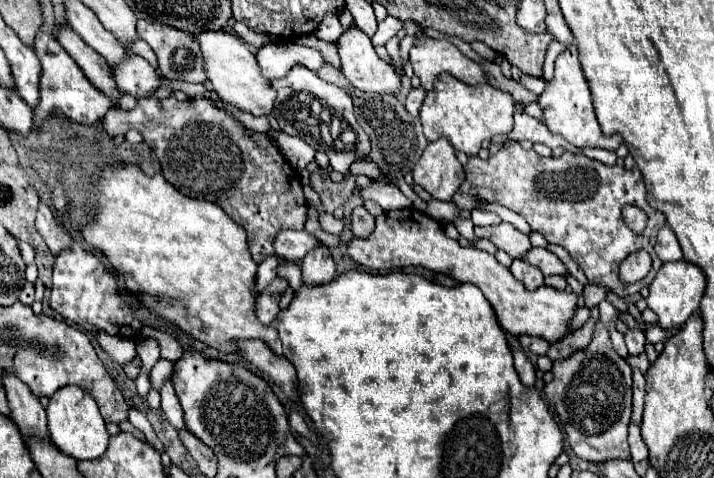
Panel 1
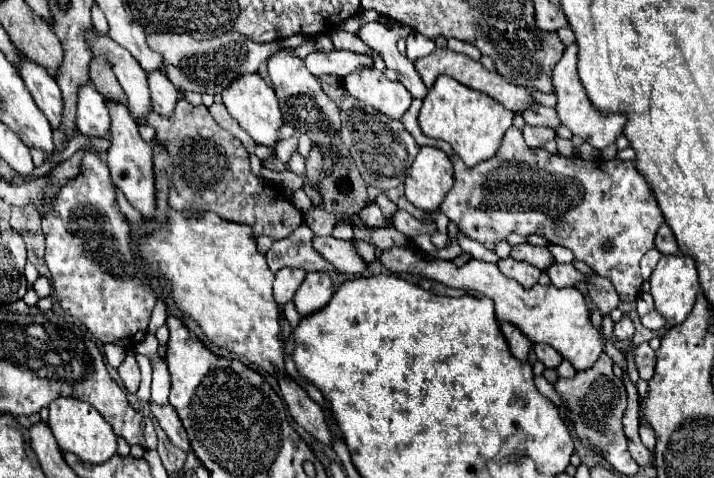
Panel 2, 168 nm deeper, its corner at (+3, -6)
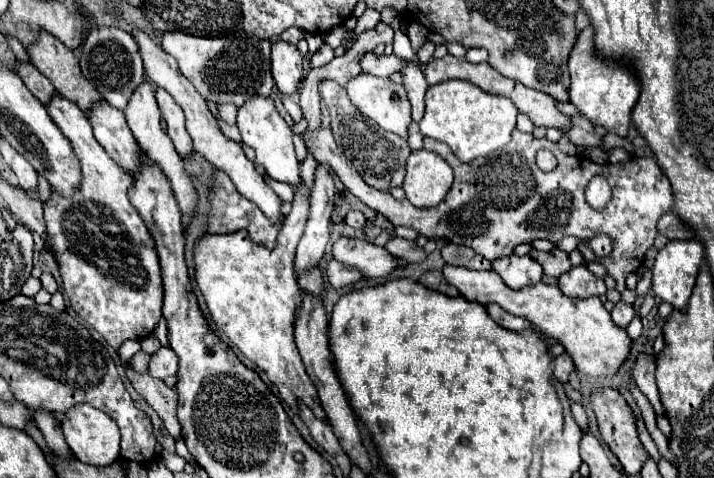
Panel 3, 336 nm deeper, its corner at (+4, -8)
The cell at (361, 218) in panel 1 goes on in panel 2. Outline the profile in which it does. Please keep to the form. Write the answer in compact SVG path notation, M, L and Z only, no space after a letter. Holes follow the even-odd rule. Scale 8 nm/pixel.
M385 226L385 228L369 228L371 232L371 244L377 250L387 250L389 246L415 246L407 236L403 236L401 232L397 232L393 226Z

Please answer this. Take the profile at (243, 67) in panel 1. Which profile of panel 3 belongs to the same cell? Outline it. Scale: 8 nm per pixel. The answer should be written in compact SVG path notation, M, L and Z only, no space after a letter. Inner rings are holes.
M254 96L254 100L250 100L250 104L244 104L242 108L238 108L238 128L242 134L242 142L254 150L256 162L260 166L264 166L264 170L274 180L290 184L292 190L296 190L302 184L300 160L296 158L294 142L292 142L294 134L292 134L290 126L284 122L284 118L276 112L274 100L262 100L262 98Z

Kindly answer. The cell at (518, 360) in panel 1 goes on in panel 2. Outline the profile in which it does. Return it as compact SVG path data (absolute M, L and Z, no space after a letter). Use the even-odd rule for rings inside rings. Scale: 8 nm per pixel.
M501 324L501 332L503 332L513 356L521 362L527 362L527 354L531 348L529 338L521 330L515 330L515 326L511 326L511 324Z

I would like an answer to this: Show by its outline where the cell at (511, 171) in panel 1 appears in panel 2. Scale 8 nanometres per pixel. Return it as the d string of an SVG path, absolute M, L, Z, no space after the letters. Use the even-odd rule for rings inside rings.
M509 128L501 140L501 146L495 158L481 162L475 168L467 168L463 160L455 154L451 156L455 168L455 186L445 196L439 210L459 226L469 238L483 242L491 248L493 240L501 240L511 232L517 234L539 234L547 238L551 244L559 244L569 248L577 260L585 262L593 272L603 278L609 278L623 302L635 302L641 294L643 276L639 270L639 262L647 250L653 248L655 234L659 226L665 222L663 214L651 194L651 188L637 174L633 162L619 160L603 160L597 158L593 162L581 160L577 156L565 158L561 154L551 154L543 148L531 150L517 128Z

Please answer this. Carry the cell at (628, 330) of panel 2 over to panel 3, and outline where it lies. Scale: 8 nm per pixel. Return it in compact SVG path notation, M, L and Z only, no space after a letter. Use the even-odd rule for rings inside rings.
M616 302L614 308L612 308L612 320L614 324L618 324L620 328L626 328L630 324L630 320L634 318L634 306L632 304L626 304L626 302Z

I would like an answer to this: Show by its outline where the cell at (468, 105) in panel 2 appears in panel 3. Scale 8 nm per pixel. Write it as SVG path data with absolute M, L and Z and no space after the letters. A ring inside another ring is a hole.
M446 80L428 88L426 114L420 130L424 136L448 144L462 162L470 162L510 142L512 130L516 128L516 114L518 110L508 98L492 96L466 80Z

